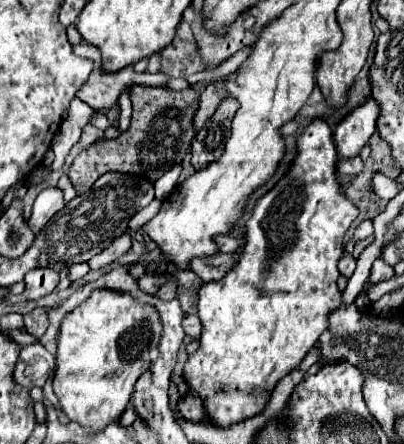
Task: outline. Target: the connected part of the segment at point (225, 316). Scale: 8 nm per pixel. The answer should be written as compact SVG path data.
M316 119L310 127L304 129L302 135L298 135L298 157L296 157L294 165L290 167L290 171L284 175L282 181L278 181L278 185L272 191L268 191L264 197L258 199L258 203L254 207L254 213L246 223L246 245L242 249L238 249L240 251L240 261L236 263L236 267L230 273L226 273L224 279L208 281L200 287L200 293L198 293L198 297L200 297L198 299L198 317L202 321L200 347L198 347L196 353L188 355L180 377L184 379L184 383L188 383L198 393L198 397L202 399L204 409L206 409L206 421L212 423L214 427L230 427L230 425L236 425L240 421L246 421L246 419L252 419L252 417L264 413L264 409L270 401L270 395L272 395L274 387L278 385L278 381L282 377L286 377L290 371L300 367L306 353L312 349L312 345L320 339L320 335L328 327L328 315L332 311L336 311L342 303L340 289L336 287L336 279L340 277L338 261L344 253L344 235L350 229L352 221L356 219L358 207L348 197L344 197L342 191L340 191L340 185L336 181L336 159L338 159L336 145L334 145L334 139L332 139L332 133L330 133L328 125L322 119Z

